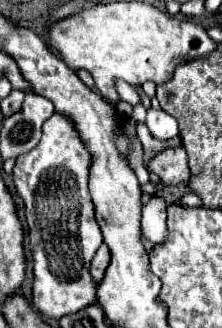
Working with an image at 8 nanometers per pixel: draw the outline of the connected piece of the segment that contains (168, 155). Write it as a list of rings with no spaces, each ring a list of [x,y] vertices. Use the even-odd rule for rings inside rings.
[[[182,146],[166,148],[166,150],[158,152],[154,158],[150,158],[148,170],[158,174],[162,178],[162,184],[166,184],[166,186],[188,184],[186,160],[188,160],[188,156]]]

